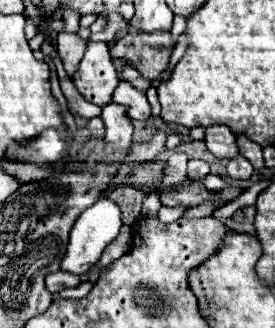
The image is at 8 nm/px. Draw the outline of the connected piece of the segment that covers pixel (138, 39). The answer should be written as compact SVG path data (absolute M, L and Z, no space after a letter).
M139 31L135 35L127 33L125 37L115 39L111 57L123 59L127 65L141 71L145 78L153 80L167 69L173 47L175 41L169 31L157 31L153 35Z

